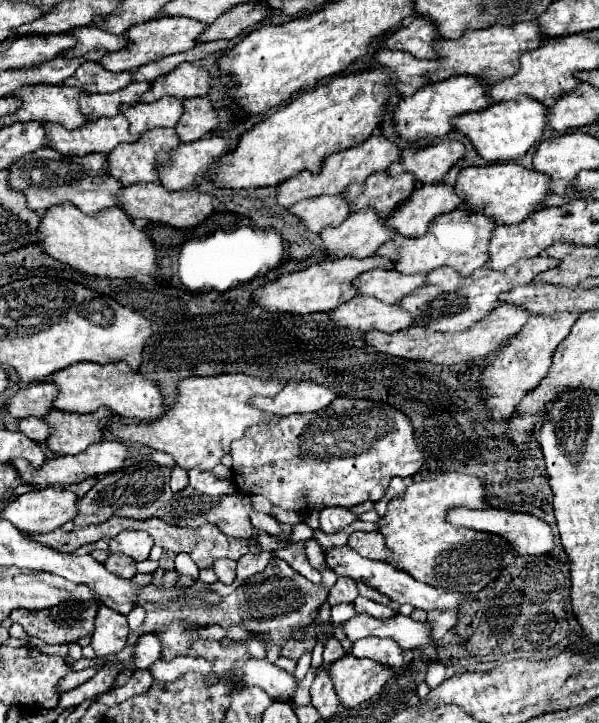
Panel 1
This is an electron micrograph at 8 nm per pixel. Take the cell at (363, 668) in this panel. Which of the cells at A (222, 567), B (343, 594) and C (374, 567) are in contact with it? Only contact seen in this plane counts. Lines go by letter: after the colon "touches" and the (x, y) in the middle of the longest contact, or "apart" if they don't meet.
A: apart
B: apart
C: apart

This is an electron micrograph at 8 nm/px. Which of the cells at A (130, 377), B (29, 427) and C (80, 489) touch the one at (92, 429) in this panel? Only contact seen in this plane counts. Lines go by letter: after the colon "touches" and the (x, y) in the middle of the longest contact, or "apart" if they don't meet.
A: touches (84, 412)
B: touches (49, 428)
C: apart

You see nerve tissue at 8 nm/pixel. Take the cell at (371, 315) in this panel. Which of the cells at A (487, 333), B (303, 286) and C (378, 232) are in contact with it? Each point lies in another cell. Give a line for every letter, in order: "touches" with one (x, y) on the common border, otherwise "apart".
A: touches (388, 332)
B: touches (343, 302)
C: apart

